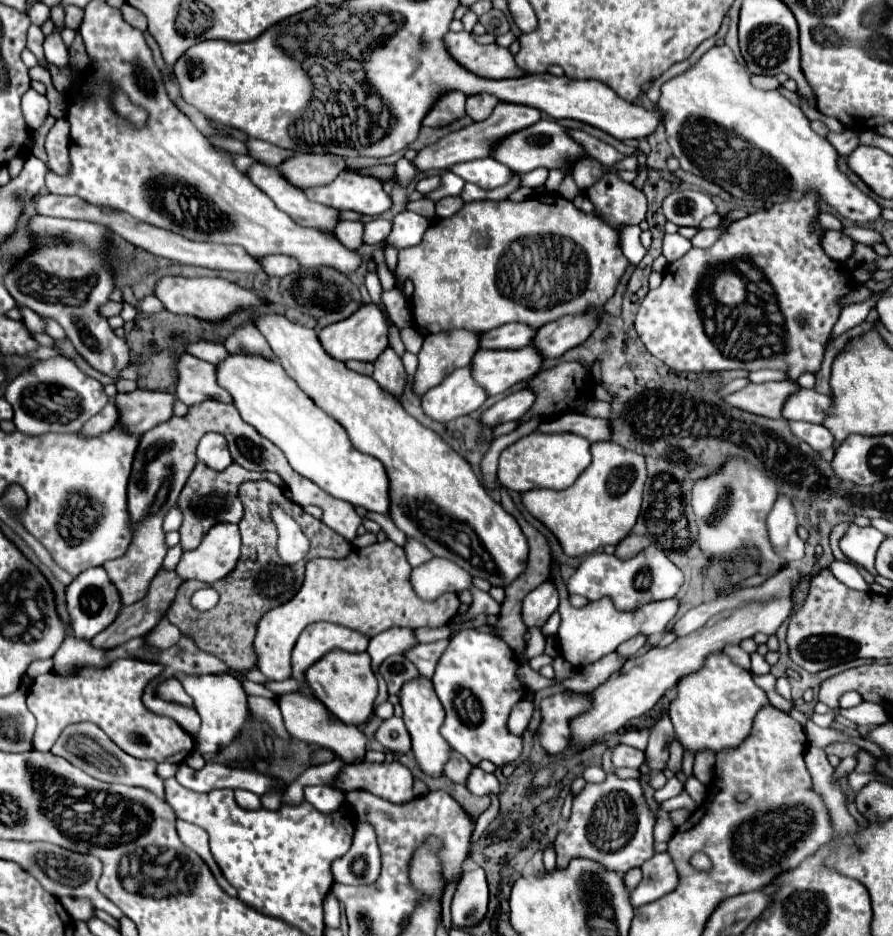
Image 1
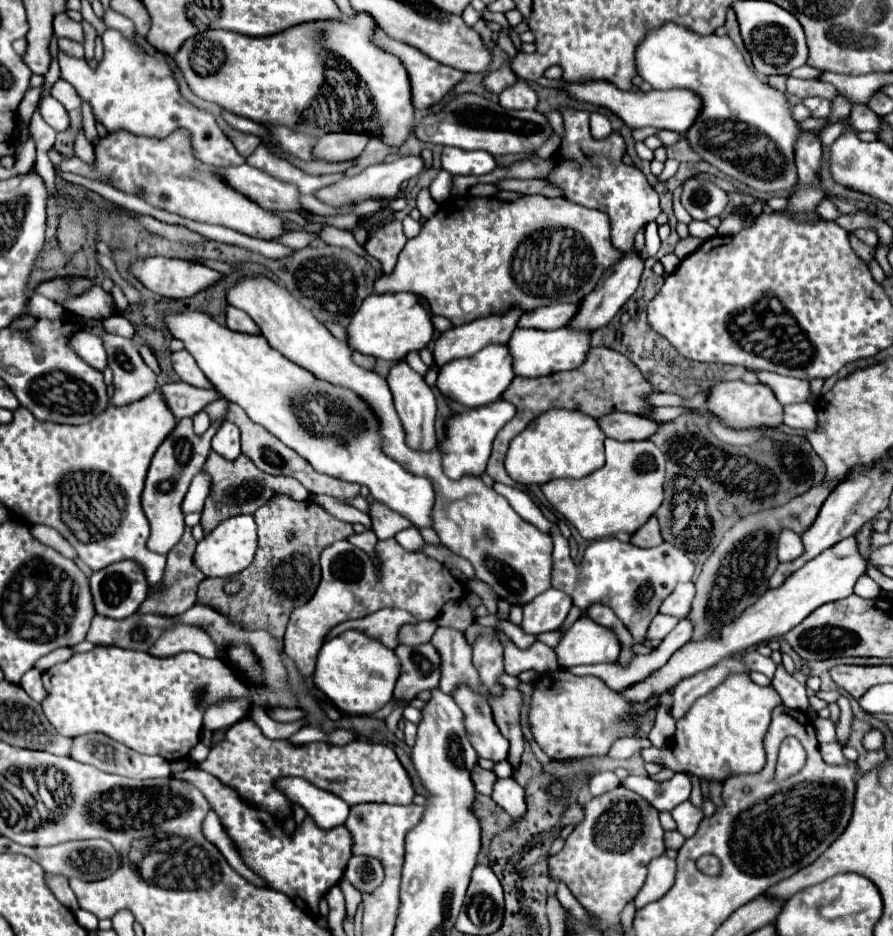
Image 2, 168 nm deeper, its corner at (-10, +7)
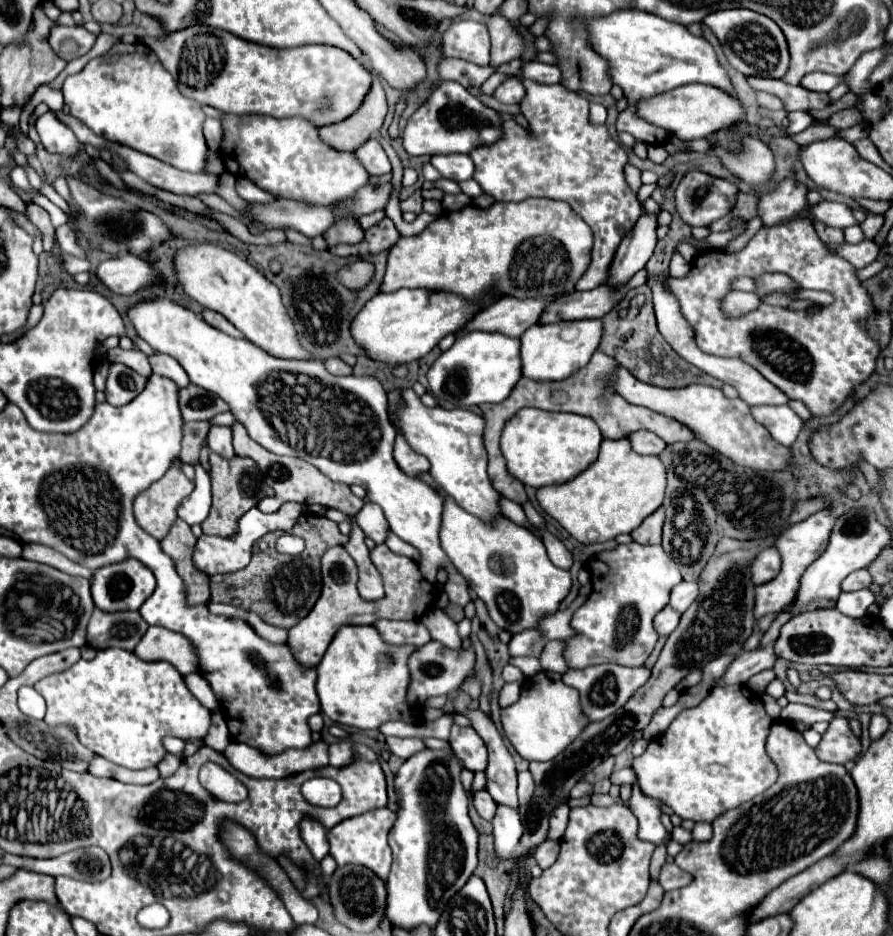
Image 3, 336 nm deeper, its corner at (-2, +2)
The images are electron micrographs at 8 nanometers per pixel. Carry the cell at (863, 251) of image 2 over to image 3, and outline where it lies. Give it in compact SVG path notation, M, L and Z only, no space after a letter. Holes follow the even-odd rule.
M813 219L813 227L815 227L815 231L821 235L821 239L823 239L825 243L839 245L839 243L843 243L843 241L845 241L845 239L843 239L843 231L841 231L841 229L837 229L837 227L829 227L829 225L821 223L819 219Z

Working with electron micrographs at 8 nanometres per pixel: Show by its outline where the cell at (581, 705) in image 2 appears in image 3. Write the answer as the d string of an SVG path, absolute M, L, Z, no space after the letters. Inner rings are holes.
M539 671L527 677L521 685L521 697L507 709L501 709L501 725L515 747L515 751L527 761L555 759L587 725L587 717L579 709L579 693L561 681L561 673Z

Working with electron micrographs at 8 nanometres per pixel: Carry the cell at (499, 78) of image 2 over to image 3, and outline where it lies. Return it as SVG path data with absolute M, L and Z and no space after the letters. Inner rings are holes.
M493 13L487 17L487 29L491 35L491 65L503 65L511 59L519 59L525 51L525 41L519 31L513 27L509 19L501 13Z

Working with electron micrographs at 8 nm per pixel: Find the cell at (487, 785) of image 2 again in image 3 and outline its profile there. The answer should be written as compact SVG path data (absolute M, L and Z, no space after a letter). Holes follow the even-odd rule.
M479 791L479 793L475 793L475 795L473 795L473 805L475 805L477 813L479 813L483 819L491 821L491 819L495 817L495 809L497 809L497 805L495 805L495 801L491 799L491 795L489 795L487 791Z

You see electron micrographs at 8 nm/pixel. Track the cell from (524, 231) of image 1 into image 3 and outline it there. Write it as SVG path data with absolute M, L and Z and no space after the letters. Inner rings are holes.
M531 197L519 203L493 203L487 209L469 205L461 211L443 213L437 221L425 227L421 235L399 237L389 253L387 273L381 291L391 293L401 287L425 287L435 291L451 291L473 299L479 297L487 287L493 287L501 295L511 295L519 299L563 295L575 289L575 281L589 267L591 247L591 229L563 201Z

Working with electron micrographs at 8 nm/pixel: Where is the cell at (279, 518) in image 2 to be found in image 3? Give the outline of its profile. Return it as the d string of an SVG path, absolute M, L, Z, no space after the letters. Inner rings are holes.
M303 513L293 527L293 535L301 537L307 547L301 555L293 557L293 555L279 553L275 549L275 541L281 535L283 535L281 531L273 531L273 533L267 533L261 539L257 539L255 547L253 547L251 563L247 567L243 567L241 571L219 575L219 583L217 583L217 577L213 577L211 579L211 601L213 603L235 603L235 605L239 603L241 607L259 613L267 623L283 627L283 629L291 629L295 623L299 623L299 619L303 619L313 609L313 605L317 603L317 599L321 595L321 587L323 587L321 557L323 557L323 553L329 547L345 545L349 541L349 537L343 535L337 529L337 523L333 523L331 519L311 515L311 513Z

